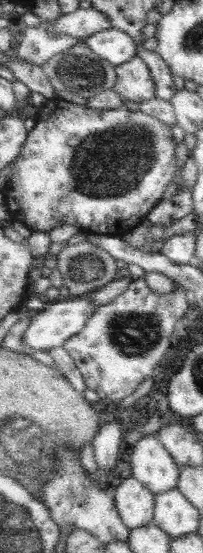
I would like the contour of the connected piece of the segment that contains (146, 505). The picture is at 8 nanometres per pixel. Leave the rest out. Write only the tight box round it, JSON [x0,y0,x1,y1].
[112,477,157,528]

